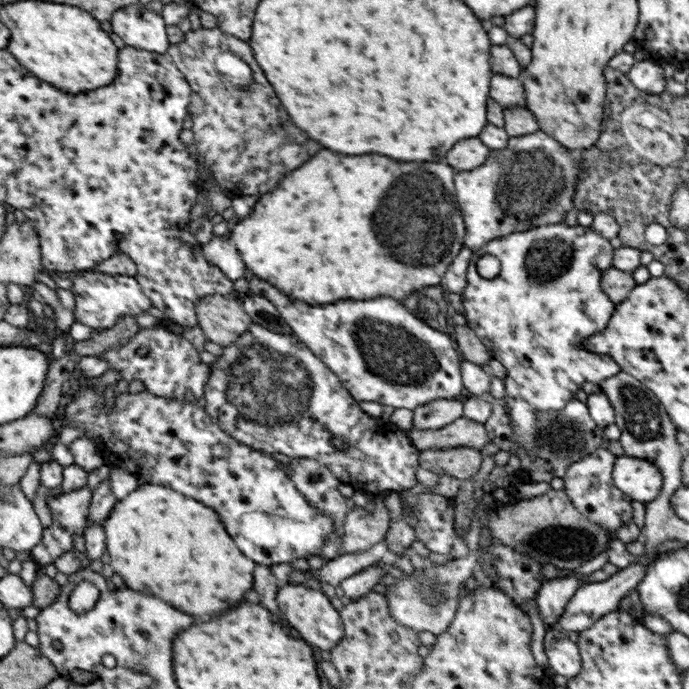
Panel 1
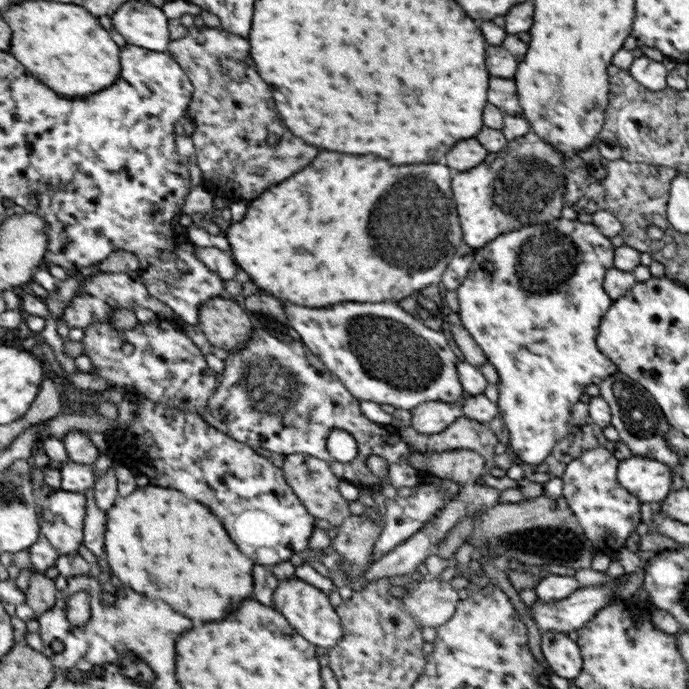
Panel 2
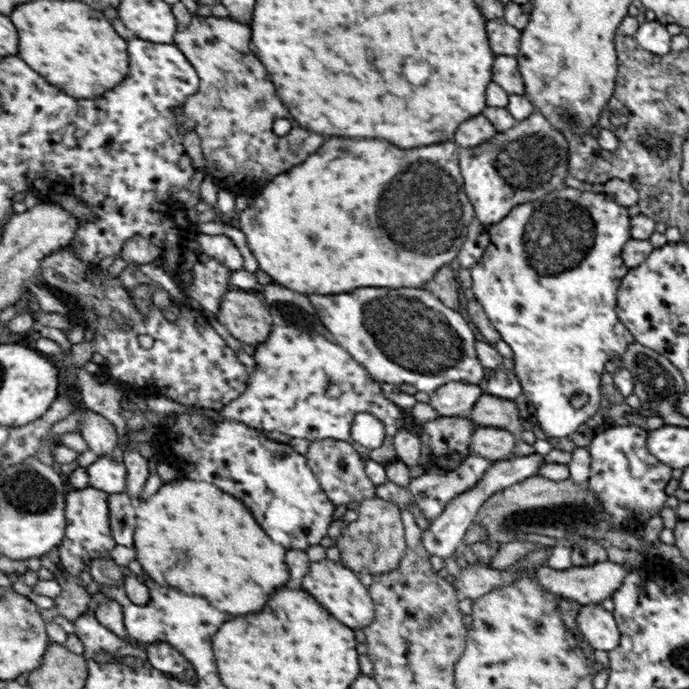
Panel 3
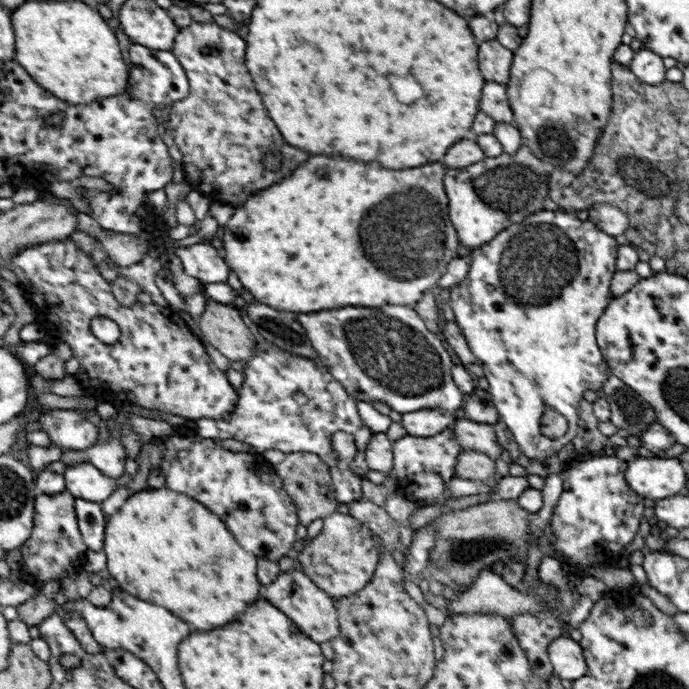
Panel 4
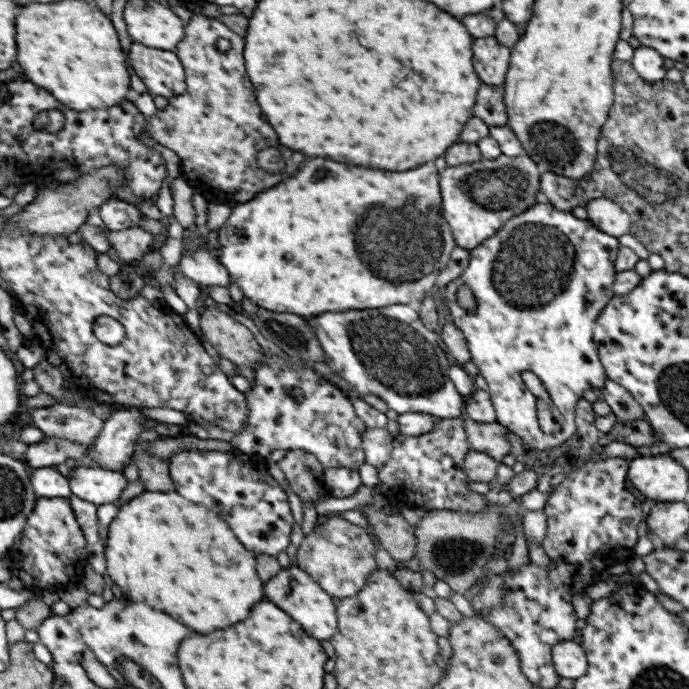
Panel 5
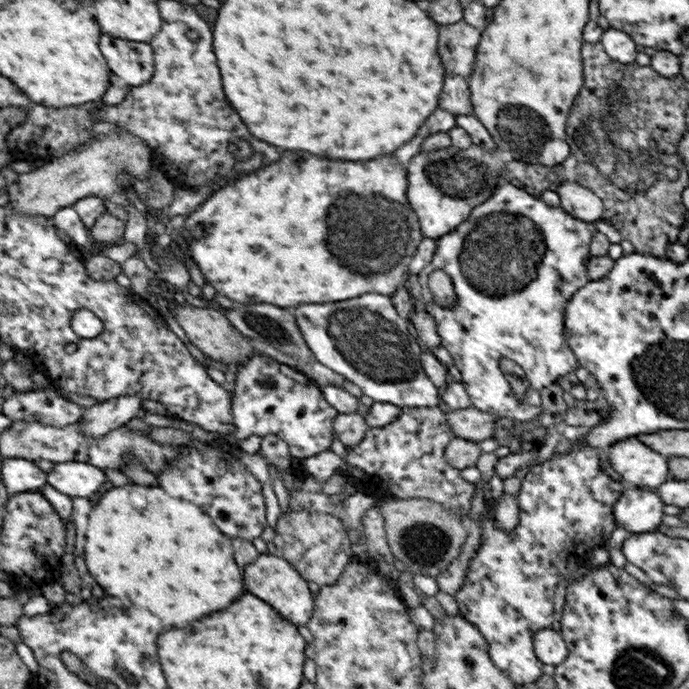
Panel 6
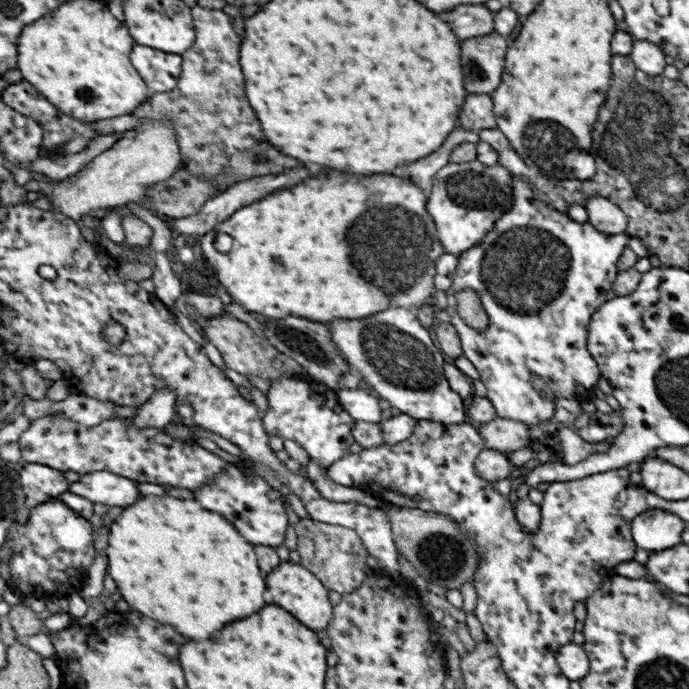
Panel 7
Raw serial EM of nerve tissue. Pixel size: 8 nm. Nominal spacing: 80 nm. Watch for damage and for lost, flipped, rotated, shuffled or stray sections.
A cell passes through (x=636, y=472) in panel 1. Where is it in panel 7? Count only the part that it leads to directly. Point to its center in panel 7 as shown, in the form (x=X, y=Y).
(x=659, y=477)

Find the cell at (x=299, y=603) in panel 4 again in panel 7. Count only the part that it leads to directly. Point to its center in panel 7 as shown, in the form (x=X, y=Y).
(x=294, y=588)

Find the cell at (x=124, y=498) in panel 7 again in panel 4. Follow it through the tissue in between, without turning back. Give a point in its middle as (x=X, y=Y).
(x=84, y=481)

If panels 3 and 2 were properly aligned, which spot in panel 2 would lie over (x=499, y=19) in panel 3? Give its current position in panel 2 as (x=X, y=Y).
(x=495, y=43)

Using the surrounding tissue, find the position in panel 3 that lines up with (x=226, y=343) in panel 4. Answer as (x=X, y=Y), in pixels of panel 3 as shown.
(x=246, y=332)

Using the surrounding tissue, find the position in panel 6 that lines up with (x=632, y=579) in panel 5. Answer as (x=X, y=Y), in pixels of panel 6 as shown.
(x=609, y=564)

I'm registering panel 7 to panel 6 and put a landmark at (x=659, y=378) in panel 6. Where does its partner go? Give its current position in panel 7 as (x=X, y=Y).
(x=684, y=393)

